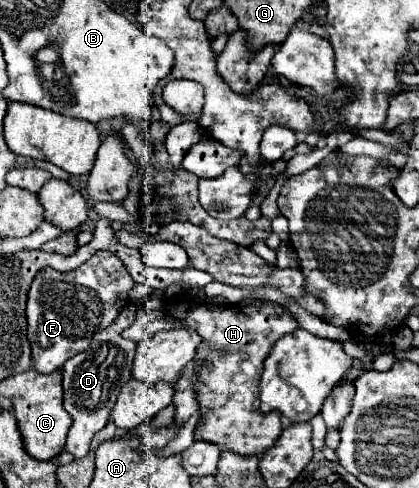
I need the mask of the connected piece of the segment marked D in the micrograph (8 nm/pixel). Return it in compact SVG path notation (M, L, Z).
M130 303L122 309L122 313L118 315L118 319L98 331L92 341L90 347L78 355L74 355L72 359L68 359L68 363L64 363L62 367L62 385L64 385L64 409L70 413L72 417L72 427L68 433L68 441L66 441L66 451L72 453L74 457L84 457L88 455L88 447L92 437L106 427L106 423L110 421L110 411L116 403L116 397L122 389L122 385L132 379L132 359L136 357L136 341L124 339L122 331L126 327L130 327L136 319L136 303Z

